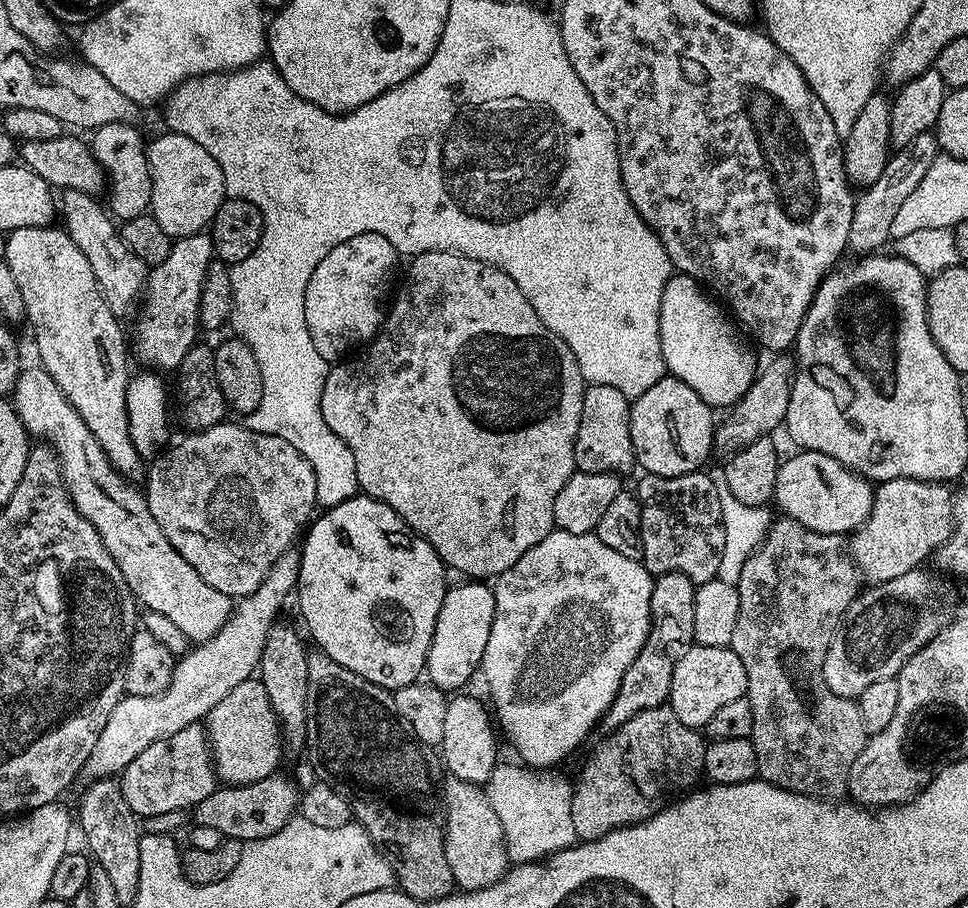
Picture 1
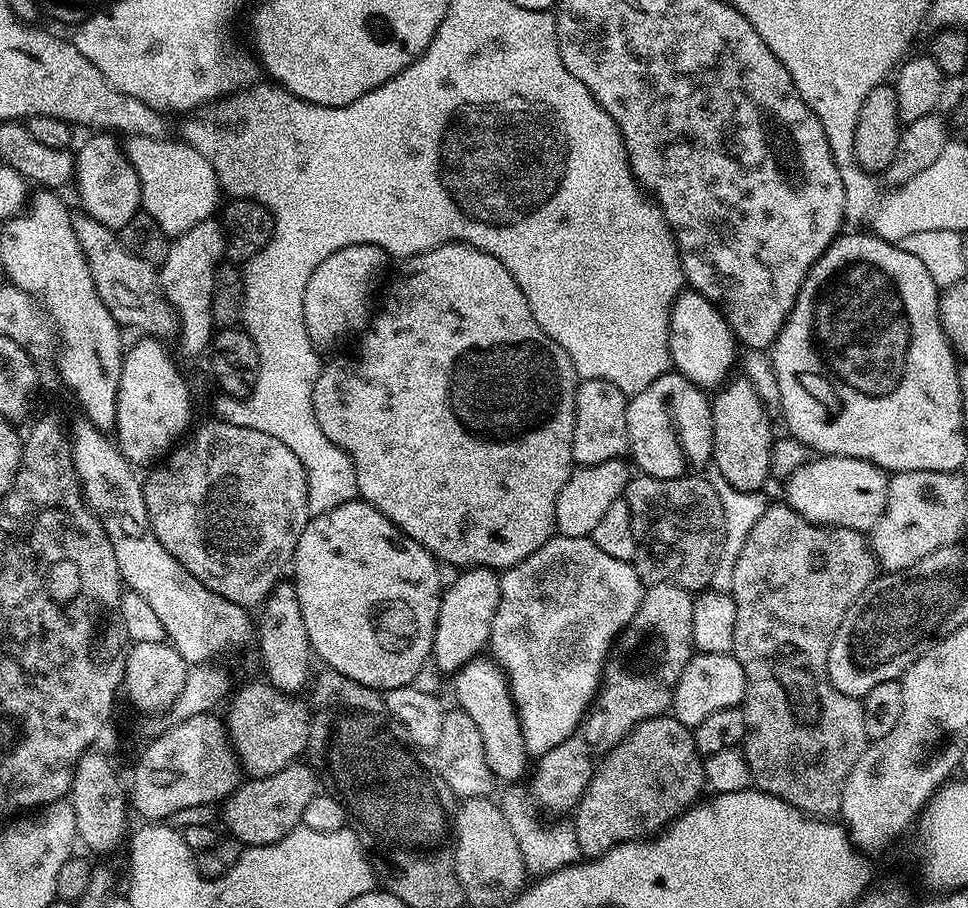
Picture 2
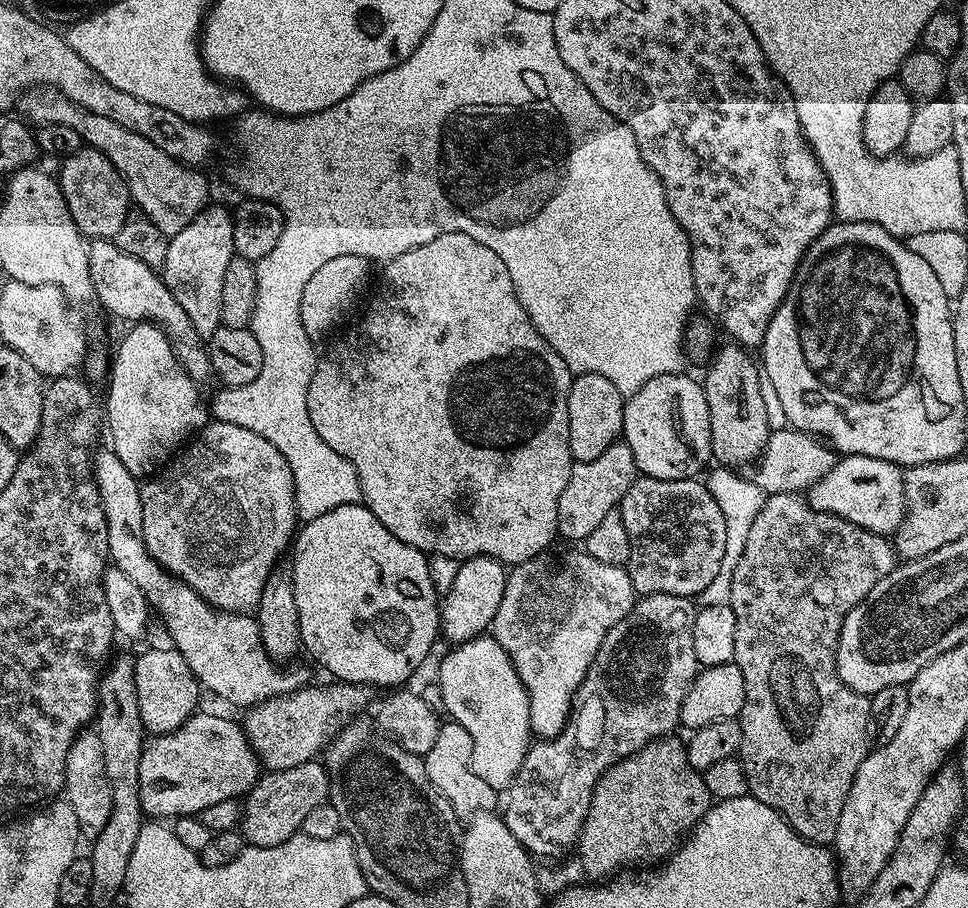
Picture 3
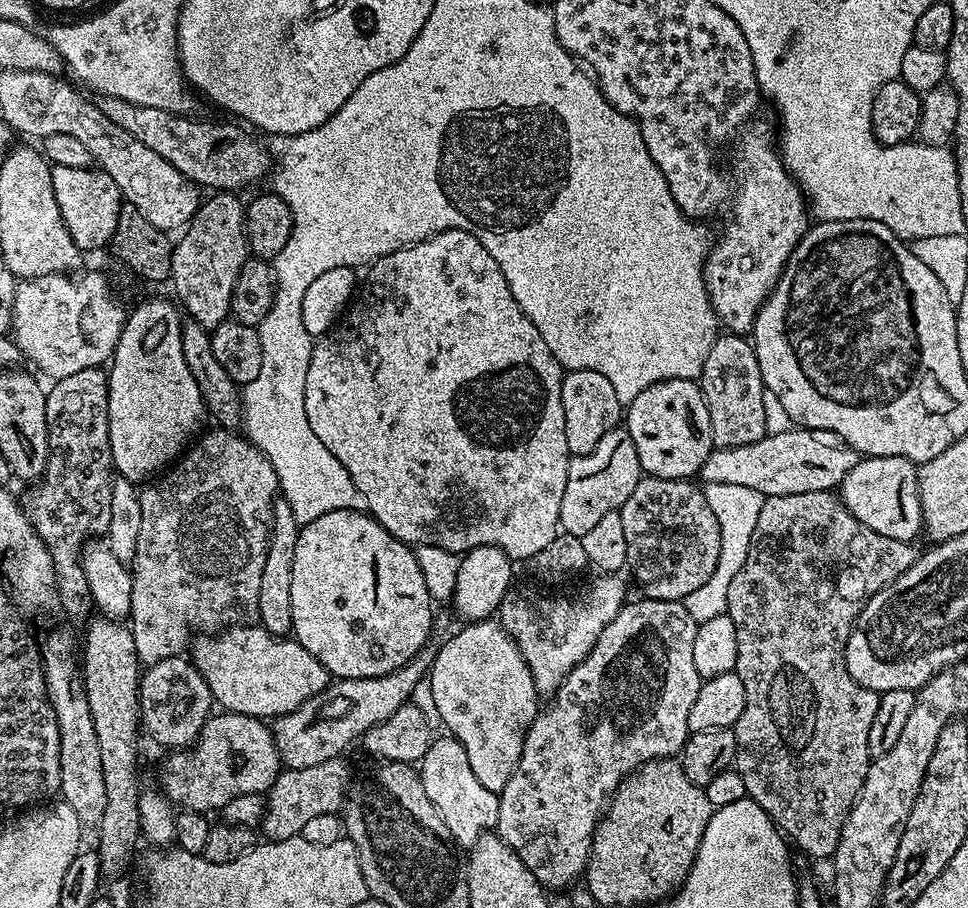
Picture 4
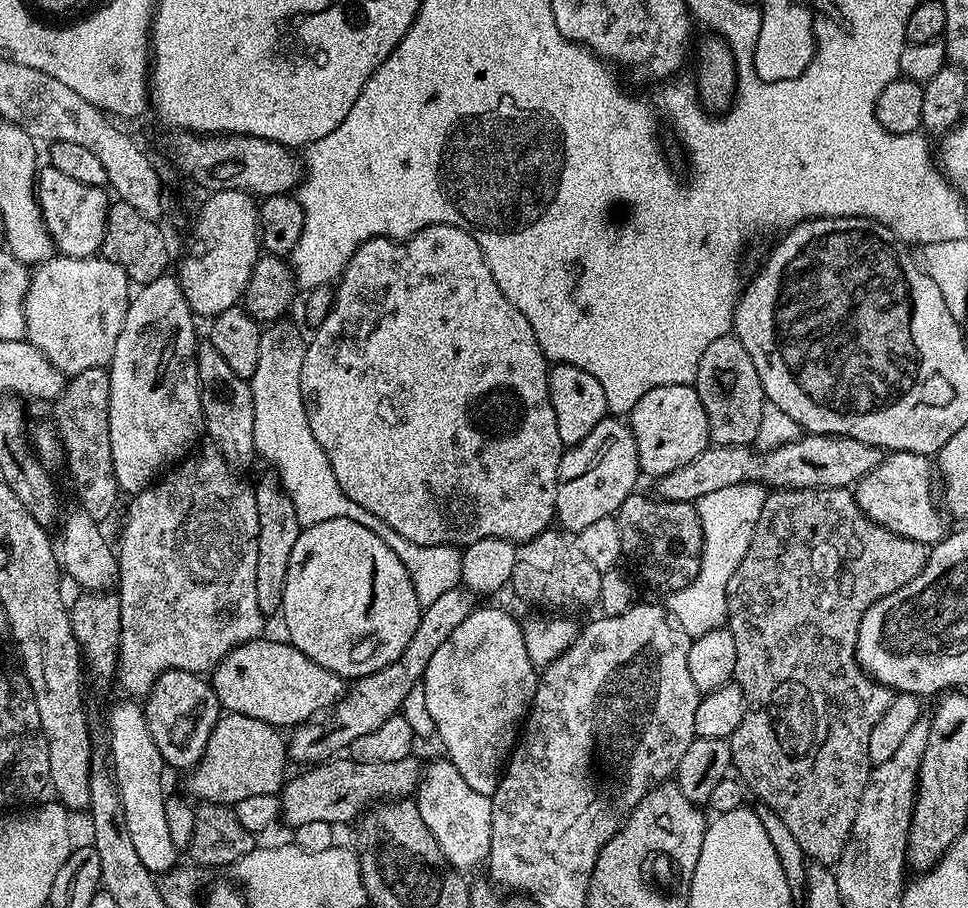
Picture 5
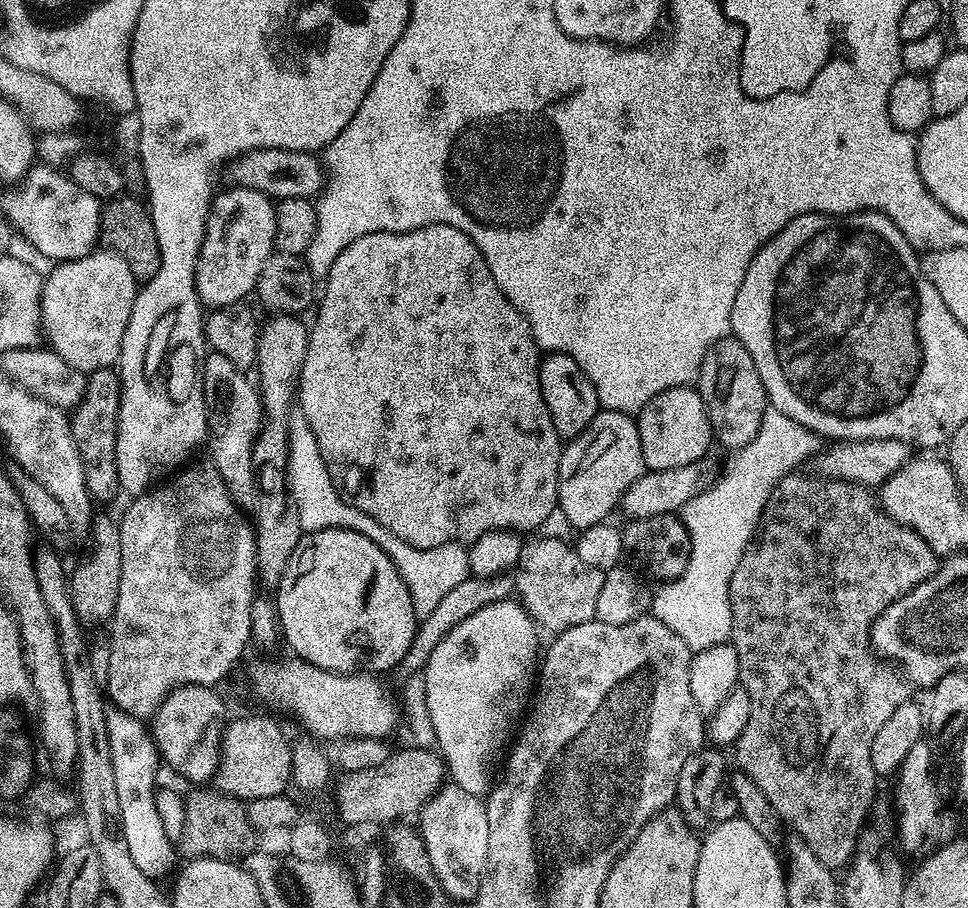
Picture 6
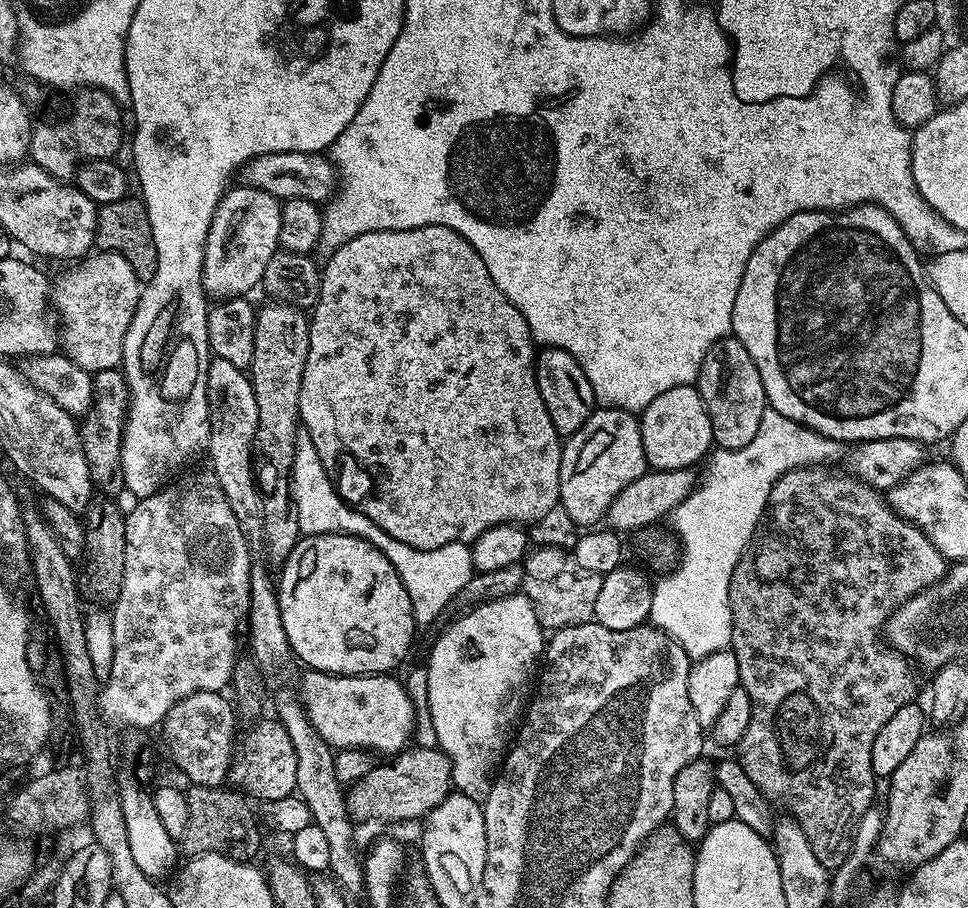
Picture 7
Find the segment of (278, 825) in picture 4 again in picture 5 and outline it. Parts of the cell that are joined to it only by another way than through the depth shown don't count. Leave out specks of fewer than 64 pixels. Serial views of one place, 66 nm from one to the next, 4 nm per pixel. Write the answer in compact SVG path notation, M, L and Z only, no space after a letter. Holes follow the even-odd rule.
M410 755L398 762L360 764L351 758L333 758L323 764L305 767L293 780L292 777L285 779L284 787L278 793L283 823L288 823L292 830L306 826L306 822L341 826L381 802L411 797L419 789L422 779L422 764L416 759L415 755Z

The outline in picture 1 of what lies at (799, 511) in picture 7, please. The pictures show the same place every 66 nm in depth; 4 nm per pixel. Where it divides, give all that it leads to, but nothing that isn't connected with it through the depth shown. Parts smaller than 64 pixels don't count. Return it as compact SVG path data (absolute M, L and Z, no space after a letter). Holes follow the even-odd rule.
M776 518L773 519L770 530L765 534L764 541L752 551L750 558L746 558L746 566L742 566L742 574L738 578L736 589L738 590L738 622L734 622L734 638L730 647L734 650L734 654L738 654L742 666L746 666L746 682L748 683L746 695L750 702L750 710L754 713L754 730L750 739L754 746L754 758L758 758L757 777L765 780L767 784L773 784L803 796L815 796L829 802L835 801L847 793L850 766L854 766L854 758L862 754L864 743L868 741L869 735L866 726L862 726L862 714L858 714L855 699L834 694L834 690L826 686L824 659L826 650L830 650L830 642L836 637L836 631L840 629L846 610L862 591L862 573L846 551L844 536L822 534L818 530L810 530L802 526L802 522Z

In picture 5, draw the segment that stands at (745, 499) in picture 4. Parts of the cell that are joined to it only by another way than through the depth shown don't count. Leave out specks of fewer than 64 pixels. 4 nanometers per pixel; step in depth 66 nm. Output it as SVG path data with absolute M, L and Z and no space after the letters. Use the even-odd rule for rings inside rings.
M735 484L714 490L714 494L706 494L696 504L696 513L700 516L700 525L704 531L700 569L691 584L671 593L666 600L668 611L687 630L689 636L695 638L715 628L725 627L728 618L726 586L730 582L730 574L738 570L738 562L742 562L746 546L750 546L758 514L762 514L765 495L763 484Z

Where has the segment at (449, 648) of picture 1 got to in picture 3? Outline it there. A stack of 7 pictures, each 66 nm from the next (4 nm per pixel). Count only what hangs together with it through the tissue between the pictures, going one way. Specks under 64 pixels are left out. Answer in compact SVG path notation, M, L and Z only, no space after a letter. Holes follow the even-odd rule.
M489 556L459 561L454 582L440 600L440 631L443 639L449 640L449 645L464 644L491 629L494 614L498 614L498 605L502 603L502 594L506 590L508 573L509 569L501 560Z

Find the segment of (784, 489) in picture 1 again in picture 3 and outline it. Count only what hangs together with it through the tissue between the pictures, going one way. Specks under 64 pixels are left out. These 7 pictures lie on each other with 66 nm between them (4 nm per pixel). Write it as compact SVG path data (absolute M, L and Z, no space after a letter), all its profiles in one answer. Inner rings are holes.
M841 455L830 474L807 489L806 499L814 510L829 512L871 532L892 534L904 521L904 473L901 465L882 458Z

